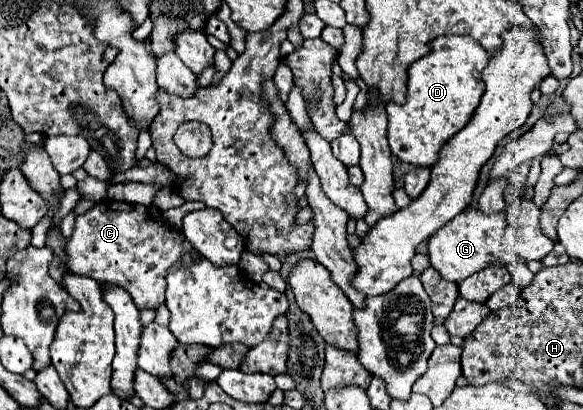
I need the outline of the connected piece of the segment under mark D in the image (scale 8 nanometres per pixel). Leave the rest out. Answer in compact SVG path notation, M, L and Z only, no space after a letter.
M445 35L445 37L437 37L435 41L431 41L431 51L409 67L407 103L397 105L391 101L385 106L387 115L389 115L391 153L405 163L411 163L417 167L431 167L437 161L441 145L447 139L451 139L457 131L461 131L471 119L473 111L477 109L479 99L485 91L481 73L489 65L489 59L491 55L471 35Z

